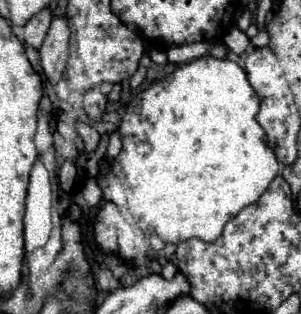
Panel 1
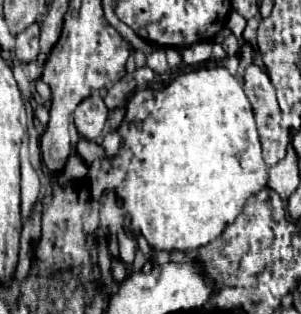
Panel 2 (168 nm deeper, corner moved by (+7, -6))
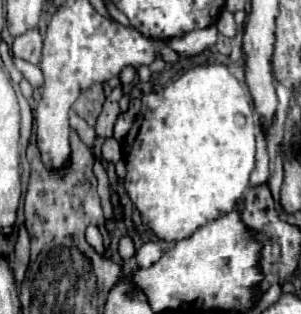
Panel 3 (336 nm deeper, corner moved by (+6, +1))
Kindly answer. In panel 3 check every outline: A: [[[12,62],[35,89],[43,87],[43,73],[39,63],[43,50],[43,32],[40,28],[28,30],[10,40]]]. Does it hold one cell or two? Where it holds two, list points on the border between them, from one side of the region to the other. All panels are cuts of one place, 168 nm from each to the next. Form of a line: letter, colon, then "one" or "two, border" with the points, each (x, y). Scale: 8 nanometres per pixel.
A: two, border (13, 56), (22, 57), (38, 65)

